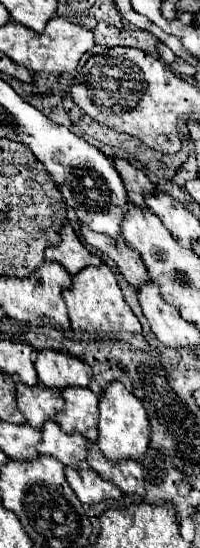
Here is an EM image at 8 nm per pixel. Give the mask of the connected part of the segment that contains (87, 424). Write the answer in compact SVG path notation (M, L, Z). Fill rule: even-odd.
M65 387L61 391L65 409L55 415L63 431L81 431L89 441L97 441L97 395L87 387Z

